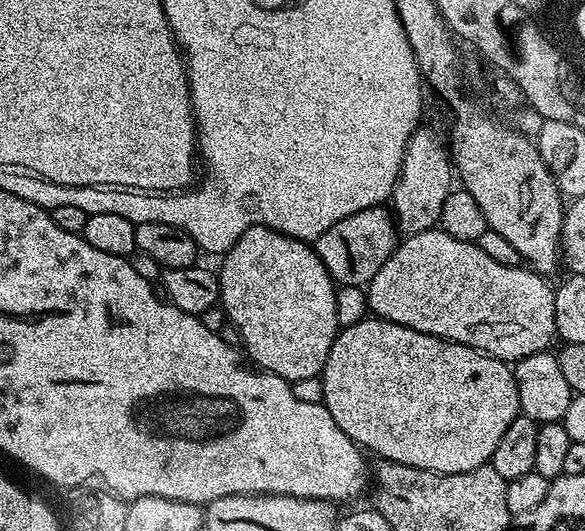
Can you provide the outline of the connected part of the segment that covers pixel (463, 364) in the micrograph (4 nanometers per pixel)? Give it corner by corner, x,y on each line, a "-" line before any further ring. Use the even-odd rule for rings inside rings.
367,317
355,325
340,328
331,345
331,353
327,353
325,368
321,370
320,377
323,381
325,408
329,410
331,417
335,417
335,425
339,425
343,433
347,433
349,440
366,452
374,451
378,460
390,459
392,463
411,465
415,469
437,471
441,475
467,473
476,467
486,466
493,458
495,445
499,445
503,433
507,433
511,421
515,421
515,417
521,414
519,389
513,376
513,367
506,360
484,355
482,351
477,351
462,343
453,343
450,339
440,339
434,335
419,333
415,329
407,329
407,325
393,323
390,319

